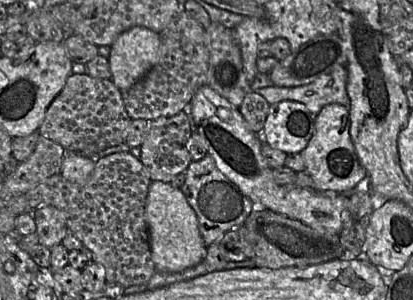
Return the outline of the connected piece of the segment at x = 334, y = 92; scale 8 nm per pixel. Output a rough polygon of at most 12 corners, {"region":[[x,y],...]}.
{"region":[[345,66],[303,86],[259,88],[271,105],[303,103],[314,115],[332,103],[348,108]]}

